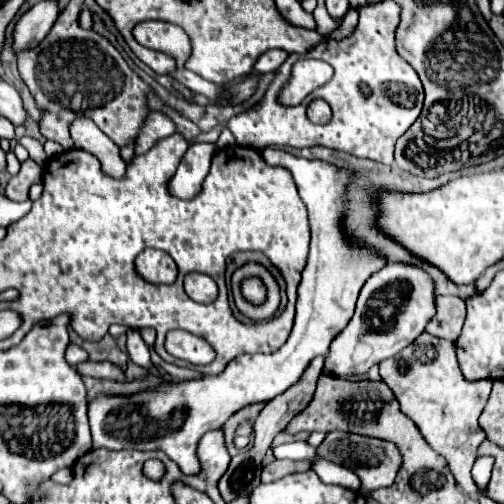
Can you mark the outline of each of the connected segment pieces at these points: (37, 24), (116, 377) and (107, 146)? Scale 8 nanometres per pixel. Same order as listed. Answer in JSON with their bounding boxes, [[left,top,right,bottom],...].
[[14,1,58,51],[76,361,126,383],[70,117,126,177]]

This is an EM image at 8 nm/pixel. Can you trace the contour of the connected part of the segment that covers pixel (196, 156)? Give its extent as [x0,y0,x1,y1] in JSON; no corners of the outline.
[168,143,216,201]

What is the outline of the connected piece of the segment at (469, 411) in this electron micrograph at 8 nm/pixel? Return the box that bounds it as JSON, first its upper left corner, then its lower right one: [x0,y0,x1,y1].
[380,333,490,495]

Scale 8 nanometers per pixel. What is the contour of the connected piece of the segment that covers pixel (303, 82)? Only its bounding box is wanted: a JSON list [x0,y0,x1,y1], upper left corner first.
[282,59,332,105]

